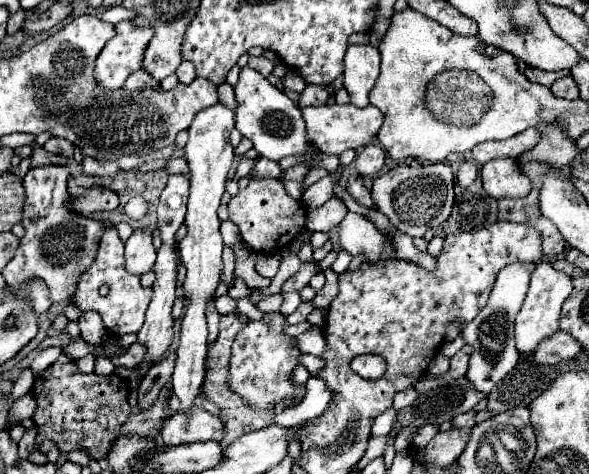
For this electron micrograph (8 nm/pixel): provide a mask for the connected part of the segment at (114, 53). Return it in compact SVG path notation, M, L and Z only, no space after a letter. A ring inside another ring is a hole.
M119 21L115 25L117 35L105 45L97 57L97 83L113 91L125 83L125 79L141 69L141 59L149 39L153 39L153 27L137 27L131 21Z

